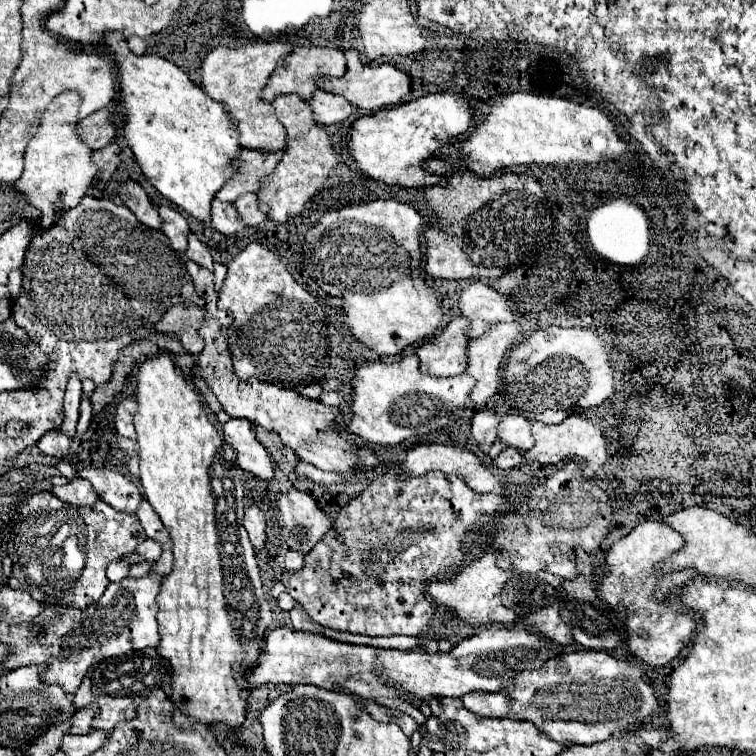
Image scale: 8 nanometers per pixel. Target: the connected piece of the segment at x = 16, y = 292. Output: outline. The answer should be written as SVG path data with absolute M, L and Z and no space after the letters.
M21 271L11 273L11 275L9 275L9 291L11 291L11 299L13 299L13 301L19 299L19 295L21 295L21 285L23 285Z

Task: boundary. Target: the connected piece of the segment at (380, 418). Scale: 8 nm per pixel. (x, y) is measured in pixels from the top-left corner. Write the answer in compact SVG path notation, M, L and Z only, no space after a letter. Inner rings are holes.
M407 355L403 361L397 363L367 363L355 371L353 377L353 401L351 401L351 419L347 423L347 429L361 439L375 443L375 445L385 445L393 447L403 443L405 439L425 435L439 431L443 427L449 427L455 421L455 413L465 409L467 397L475 387L475 379L469 377L467 373L455 375L455 377L445 377L437 379L431 375L425 375L419 371L419 357L417 355Z

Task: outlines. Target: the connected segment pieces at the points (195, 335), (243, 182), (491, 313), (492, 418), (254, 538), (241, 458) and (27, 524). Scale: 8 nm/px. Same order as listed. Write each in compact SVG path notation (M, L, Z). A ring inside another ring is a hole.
M187 303L175 305L163 315L163 319L155 327L159 333L165 333L165 331L177 333L185 351L197 355L203 351L203 345L205 345L205 341L199 335L199 327L201 327L201 321L205 321L205 313L207 311L197 305L187 305Z
M243 149L241 151L241 173L229 181L221 193L217 193L219 201L233 203L239 195L257 191L261 181L273 175L273 169L283 159L283 151L263 151L263 149Z
M481 281L471 283L461 293L459 309L467 319L471 319L469 327L471 337L481 337L493 325L503 321L513 321L517 317L509 305L509 299Z
M479 411L475 413L473 417L473 433L479 435L479 443L481 443L481 449L485 454L488 454L487 447L493 445L497 441L497 425L501 423L503 415L501 413L491 413L491 411Z
M257 505L247 507L245 517L243 517L243 525L249 533L249 539L255 547L255 551L261 551L265 545L265 513Z
M231 419L223 425L225 441L237 451L237 465L255 477L261 479L273 479L275 473L275 463L267 449L259 443L255 437L253 425L245 419Z
M37 491L19 505L17 521L9 537L5 537L7 555L13 561L13 573L7 585L27 591L37 601L83 611L97 601L109 585L105 575L107 565L133 553L145 539L147 535L137 515L117 513L103 501L91 507L69 505L49 495L49 491Z

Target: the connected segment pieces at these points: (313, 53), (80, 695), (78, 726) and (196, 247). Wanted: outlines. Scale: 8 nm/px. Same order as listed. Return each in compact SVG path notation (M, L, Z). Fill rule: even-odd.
M295 47L293 53L279 61L275 73L269 77L267 87L263 89L261 97L267 101L273 101L277 95L297 93L303 99L311 99L313 93L319 89L317 79L319 77L343 77L347 71L347 59L343 55L343 49L329 49L329 47Z
M93 669L87 673L87 677L83 679L83 683L79 685L77 693L75 693L75 707L85 707L93 701Z
M89 705L89 707L81 709L81 711L77 711L73 721L71 721L71 731L69 733L83 733L83 735L89 733L91 731L91 723L97 717L99 717L99 709L95 705Z
M189 233L187 235L187 243L189 243L189 247L187 247L187 251L185 251L185 255L191 259L191 261L195 261L195 263L199 263L201 267L205 267L205 269L213 269L213 259L211 259L211 255L209 255L209 251L201 245L201 241L193 235L193 233Z

